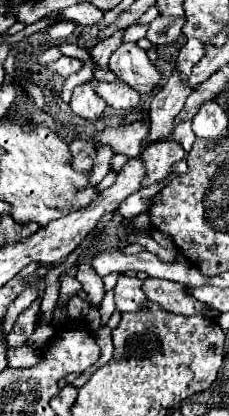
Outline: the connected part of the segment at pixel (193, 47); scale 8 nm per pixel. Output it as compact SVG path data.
M189 38L182 46L178 59L175 62L176 68L181 73L183 80L188 80L192 67L205 55L203 43L196 38Z

